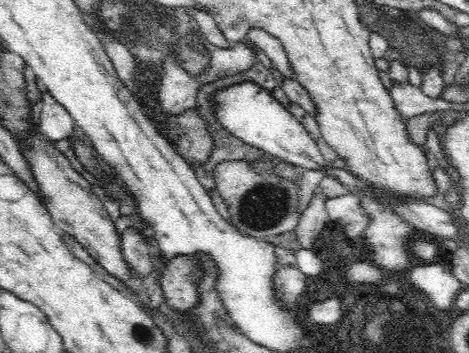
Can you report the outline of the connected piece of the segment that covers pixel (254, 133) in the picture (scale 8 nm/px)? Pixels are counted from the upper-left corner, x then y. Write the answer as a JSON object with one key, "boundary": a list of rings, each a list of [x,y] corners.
{"boundary":[[[243,82],[235,87],[223,89],[216,95],[213,95],[211,102],[215,101],[215,111],[217,111],[217,120],[221,126],[229,130],[235,137],[243,140],[249,146],[255,146],[269,152],[269,155],[279,158],[280,161],[289,163],[298,169],[317,170],[319,173],[325,173],[329,177],[334,177],[341,182],[343,187],[349,191],[360,195],[361,193],[371,193],[371,186],[355,176],[355,174],[345,169],[333,167],[319,151],[313,138],[304,130],[300,121],[293,117],[289,111],[282,107],[281,103],[263,87],[256,83]]]}

